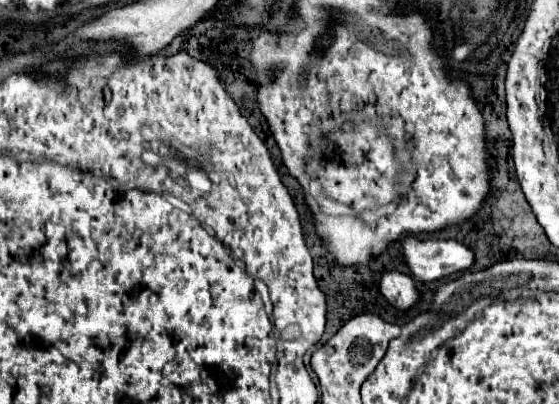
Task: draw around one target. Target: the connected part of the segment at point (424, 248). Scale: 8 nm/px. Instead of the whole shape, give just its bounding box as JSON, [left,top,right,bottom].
[401,235,473,281]

